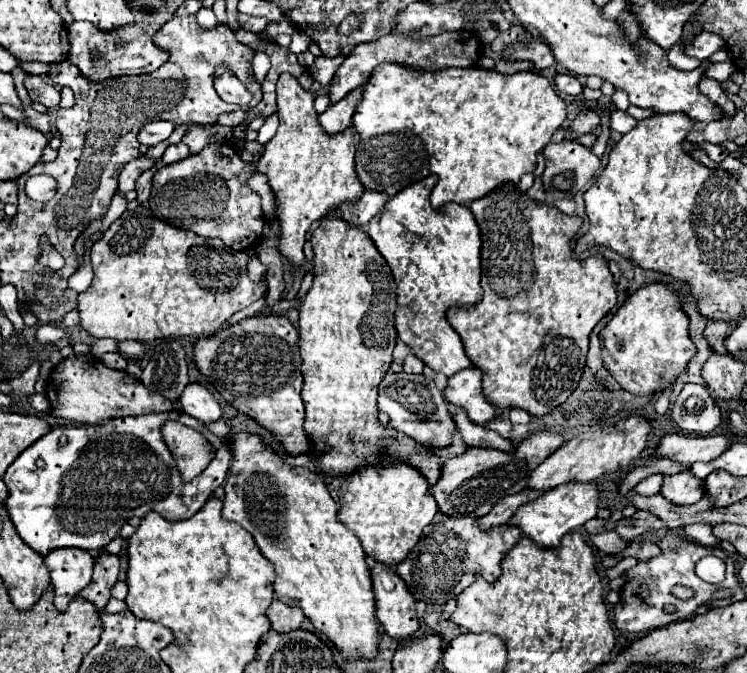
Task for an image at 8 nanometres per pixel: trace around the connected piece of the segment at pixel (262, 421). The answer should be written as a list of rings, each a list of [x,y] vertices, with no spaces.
[[[266,315],[242,319],[236,325],[228,325],[210,337],[200,337],[194,341],[194,363],[198,371],[216,387],[216,391],[240,413],[252,417],[258,425],[268,429],[278,443],[282,443],[288,455],[306,455],[310,441],[302,429],[304,423],[304,403],[300,397],[302,391],[302,373],[300,373],[300,351],[298,351],[298,331],[288,317]]]

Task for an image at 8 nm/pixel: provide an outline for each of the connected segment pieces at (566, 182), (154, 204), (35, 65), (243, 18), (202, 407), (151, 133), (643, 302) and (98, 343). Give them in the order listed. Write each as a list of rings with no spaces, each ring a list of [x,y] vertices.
[[[562,139],[544,147],[544,191],[550,199],[572,199],[600,169],[600,159],[578,141]]]
[[[208,145],[198,155],[160,167],[152,177],[150,209],[152,213],[178,229],[204,237],[218,237],[230,249],[244,251],[256,245],[262,235],[264,219],[260,197],[248,187],[254,165],[246,165],[230,145]]]
[[[19,62],[19,67],[21,67],[25,72],[32,76],[47,74],[48,70],[50,69],[49,64],[44,64],[40,62]]]
[[[238,15],[238,25],[252,33],[262,33],[268,27],[268,21],[264,17],[250,17],[250,15]]]
[[[190,383],[184,389],[178,403],[180,403],[182,413],[188,413],[188,415],[196,417],[204,425],[208,425],[212,421],[218,421],[220,415],[222,415],[220,405],[212,397],[212,393],[208,389],[204,389],[202,385],[198,385],[198,383]]]
[[[152,121],[148,125],[144,125],[138,133],[138,141],[142,145],[156,145],[160,141],[166,141],[170,137],[170,133],[174,131],[174,125],[170,121]]]
[[[652,283],[638,289],[626,299],[626,303],[616,311],[610,323],[600,331],[602,339],[602,361],[612,377],[632,395],[652,395],[668,389],[678,375],[688,369],[688,361],[696,353],[696,345],[688,337],[688,317],[680,309],[680,297],[672,291],[670,285]]]
[[[96,339],[92,345],[90,345],[90,353],[92,355],[104,355],[108,351],[116,351],[116,341],[112,339]]]

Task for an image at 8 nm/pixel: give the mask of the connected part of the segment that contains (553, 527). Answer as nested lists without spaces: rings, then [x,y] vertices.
[[[570,483],[570,485],[560,485],[552,491],[546,491],[544,495],[540,495],[536,501],[526,503],[518,509],[518,513],[512,517],[512,521],[508,521],[508,525],[518,527],[522,531],[524,537],[528,537],[530,541],[534,541],[538,547],[542,549],[554,549],[560,545],[560,539],[582,527],[588,519],[592,519],[598,511],[598,485],[596,483]]]

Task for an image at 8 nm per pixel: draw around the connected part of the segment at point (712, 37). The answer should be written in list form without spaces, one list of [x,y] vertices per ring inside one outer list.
[[[700,31],[700,33],[696,33],[696,37],[692,41],[688,41],[688,45],[684,45],[684,53],[688,57],[700,57],[704,61],[712,53],[722,49],[724,45],[726,43],[724,43],[724,39],[720,35],[708,33],[708,31]]]

